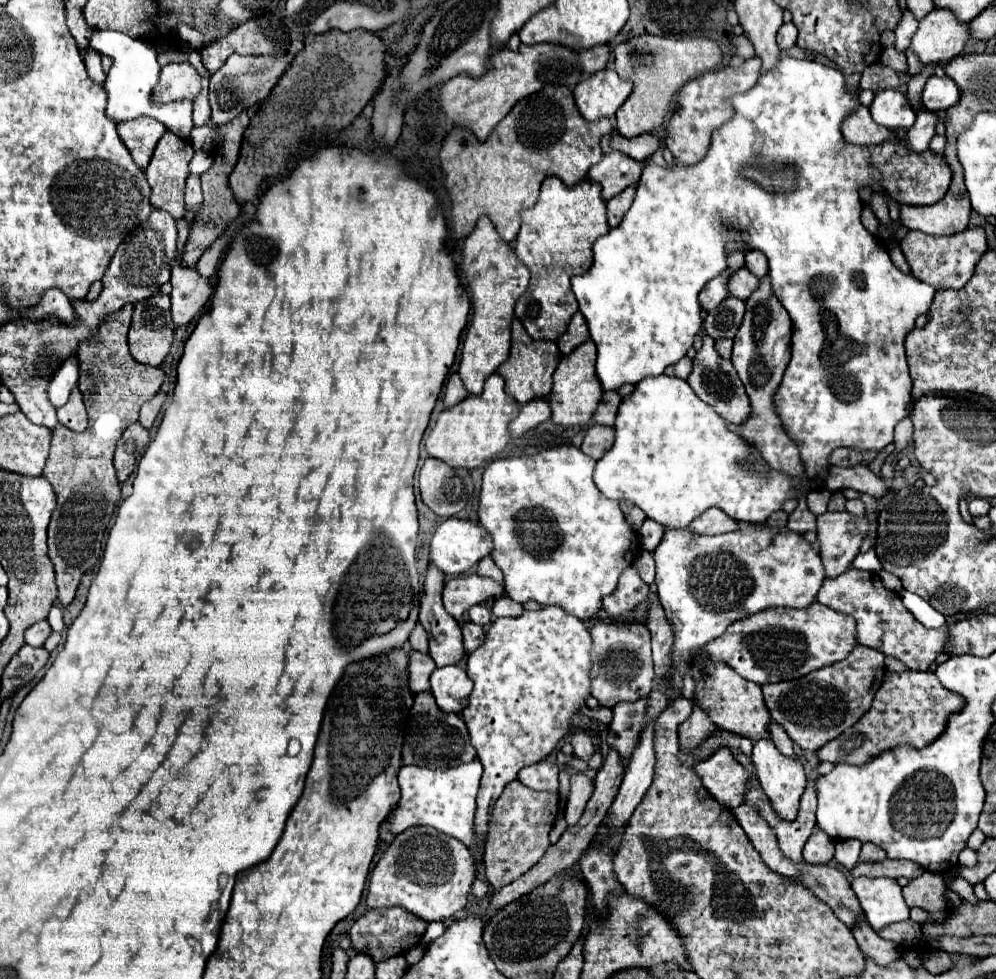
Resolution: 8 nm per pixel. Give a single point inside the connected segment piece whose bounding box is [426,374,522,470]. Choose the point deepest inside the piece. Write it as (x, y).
(466, 436)

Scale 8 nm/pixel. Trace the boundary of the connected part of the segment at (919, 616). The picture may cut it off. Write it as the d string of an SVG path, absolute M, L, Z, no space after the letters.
M902 590L902 592L900 592L900 598L902 598L904 606L914 614L914 618L916 618L920 624L924 624L926 628L936 629L946 624L944 616L942 616L938 610L934 610L934 608L932 608L926 600L922 600L920 596L916 596L916 594L908 592L908 590Z

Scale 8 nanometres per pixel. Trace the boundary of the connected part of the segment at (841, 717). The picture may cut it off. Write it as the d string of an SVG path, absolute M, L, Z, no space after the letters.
M856 646L850 656L838 664L820 668L798 680L764 684L762 692L772 720L776 720L800 748L816 752L868 712L884 674L884 654L868 646Z

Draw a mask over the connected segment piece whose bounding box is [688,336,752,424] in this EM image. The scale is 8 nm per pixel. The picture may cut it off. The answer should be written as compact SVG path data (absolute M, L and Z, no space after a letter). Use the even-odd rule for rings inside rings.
M704 336L704 346L702 346L702 350L698 350L698 354L694 358L694 370L688 376L688 384L692 386L692 390L696 392L696 396L700 400L704 400L708 406L712 406L730 424L742 424L744 420L748 420L748 414L752 414L748 394L746 394L732 362L718 356L718 352L714 350L714 340L710 336Z

